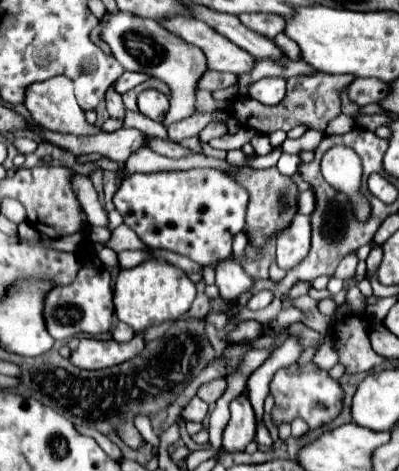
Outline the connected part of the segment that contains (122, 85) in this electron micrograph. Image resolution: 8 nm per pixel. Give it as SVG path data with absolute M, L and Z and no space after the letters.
M125 71L125 73L117 79L117 87L119 87L117 91L119 91L119 93L127 93L129 89L145 83L147 79L149 79L149 75L145 75L145 73L129 73L129 71Z

